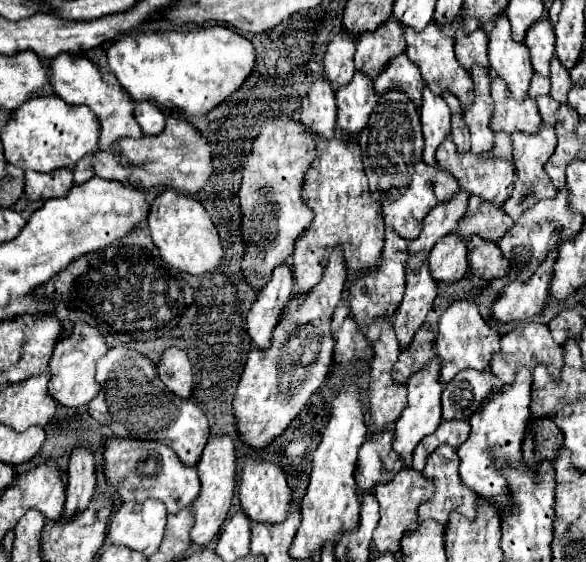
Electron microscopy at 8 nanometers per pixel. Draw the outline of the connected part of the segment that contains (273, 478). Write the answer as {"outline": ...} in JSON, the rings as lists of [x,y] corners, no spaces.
{"outline":[[[244,456],[244,468],[242,468],[242,480],[240,480],[240,504],[246,516],[252,522],[280,522],[284,520],[288,512],[288,504],[292,502],[292,492],[286,484],[286,476],[282,468],[276,462]]]}

